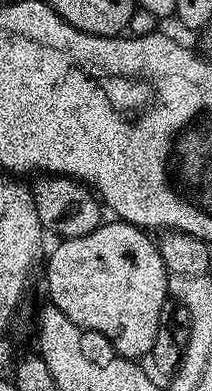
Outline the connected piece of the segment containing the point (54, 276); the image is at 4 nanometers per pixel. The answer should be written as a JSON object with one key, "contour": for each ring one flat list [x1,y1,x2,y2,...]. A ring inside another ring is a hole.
{"contour":[[119,220,105,221,97,230,90,232,90,236,78,236,77,238,65,238,57,241,56,247,47,255,48,258,48,294,51,305,57,306,62,312,66,312,66,316,70,316,70,320,74,320,74,324,78,324,84,330,93,330,102,336,106,336,106,340,110,340,110,344,116,349,116,353,122,355,123,358,140,360,151,355,152,345,154,344,154,336,158,332,158,312,162,312,162,304,169,301,168,281,170,275,166,264,162,264,162,256,160,255,159,245,155,241,152,242,147,233,139,226,131,226,129,222,121,222]]}

